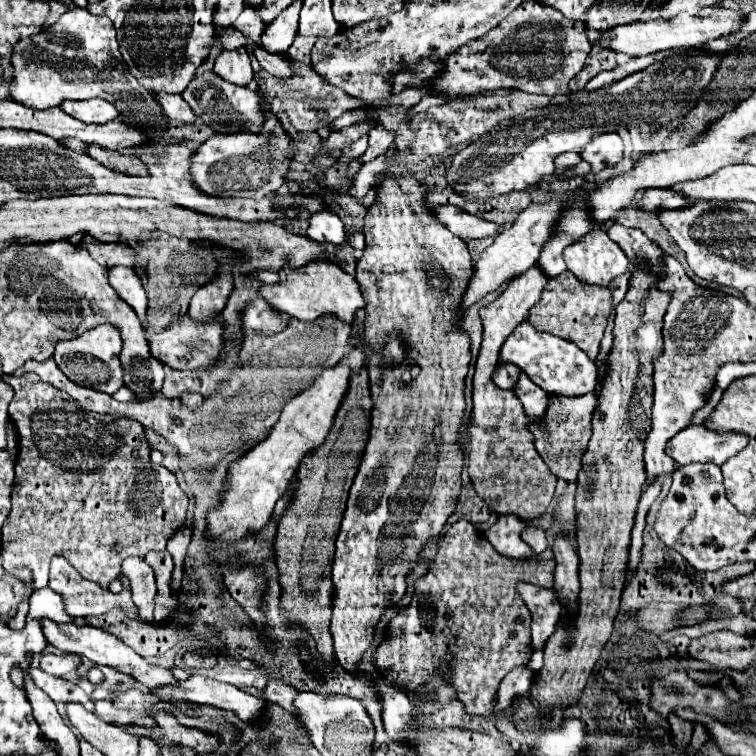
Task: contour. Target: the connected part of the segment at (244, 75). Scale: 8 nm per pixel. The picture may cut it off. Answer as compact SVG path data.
M244 47L234 51L222 51L214 63L214 71L222 75L226 81L236 85L248 85L254 77L250 55L246 53Z

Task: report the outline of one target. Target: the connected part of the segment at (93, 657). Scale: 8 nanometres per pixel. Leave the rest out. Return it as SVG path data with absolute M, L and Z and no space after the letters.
M42 619L42 631L44 637L50 645L54 645L60 651L68 651L68 653L85 656L90 661L102 663L102 665L110 665L116 667L128 675L134 675L140 683L144 683L148 689L150 687L158 687L162 683L176 683L176 679L172 677L172 673L168 669L162 669L158 665L150 665L146 663L142 657L138 657L128 645L124 645L118 637L114 637L108 631L102 631L98 627L92 625L78 625L78 623L54 623L50 619Z

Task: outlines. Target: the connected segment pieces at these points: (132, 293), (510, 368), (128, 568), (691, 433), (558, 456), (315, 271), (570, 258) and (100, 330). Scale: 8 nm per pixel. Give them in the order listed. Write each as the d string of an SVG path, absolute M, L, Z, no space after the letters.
M124 266L112 267L112 269L108 269L108 279L110 279L110 285L114 287L114 291L116 291L128 305L132 305L132 309L138 313L142 325L146 327L146 319L144 319L146 295L144 295L142 283L140 283L140 279L134 269Z
M502 363L502 367L494 373L494 383L498 387L502 387L502 389L510 389L512 391L516 387L516 381L518 381L520 373L522 373L522 369L516 367L514 363L512 365L510 363Z
M126 557L122 563L122 573L130 581L130 591L132 591L132 601L136 603L140 617L144 621L154 621L154 597L156 597L156 579L154 579L154 569L148 565L148 561L136 559L136 557Z
M690 425L682 429L674 439L670 439L666 453L680 465L686 463L714 463L722 465L732 455L742 451L750 441L748 435L740 435L738 431L718 433L710 431L702 425Z
M586 393L582 397L564 397L564 395L554 395L550 403L550 411L546 411L546 423L550 423L550 439L542 439L542 431L538 427L528 425L528 429L536 437L536 449L546 461L546 465L552 469L552 473L558 479L564 481L576 481L578 479L578 469L580 469L580 457L584 455L588 447L588 439L592 435L592 413L596 407L596 393Z
M316 259L298 269L286 265L282 267L282 279L274 285L262 285L258 289L258 295L276 309L280 309L282 313L302 321L314 321L322 313L336 313L338 317L350 323L354 321L356 311L366 303L356 279L330 259Z
M592 229L580 241L566 247L564 261L578 279L594 285L608 285L614 277L626 273L630 265L622 247L604 229Z
M102 323L86 333L82 333L76 339L70 341L62 341L58 343L56 351L54 351L54 359L58 363L58 367L62 369L62 373L72 379L78 385L96 389L96 391L104 391L108 395L114 395L122 385L124 385L124 367L120 361L120 351L122 351L122 337L118 327L110 325L110 323Z

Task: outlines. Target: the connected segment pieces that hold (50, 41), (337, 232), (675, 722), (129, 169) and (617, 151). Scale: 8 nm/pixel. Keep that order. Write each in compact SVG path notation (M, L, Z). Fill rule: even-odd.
M74 7L40 35L22 39L14 49L12 63L16 79L14 87L10 87L10 95L26 107L48 109L58 107L64 99L78 101L100 97L116 105L118 111L122 111L122 117L134 125L154 123L158 131L166 127L156 97L138 87L136 79L126 71L112 21L92 15L86 7Z
M318 211L310 217L310 227L306 231L306 237L318 243L332 243L340 245L346 239L344 225L340 217L332 211Z
M670 713L668 715L668 723L670 723L672 733L675 736L673 745L678 749L686 748L692 738L692 729L694 729L692 721L686 721L686 719L678 717L676 713Z
M88 145L88 153L102 163L104 167L110 167L114 171L120 171L124 175L134 175L134 177L148 177L148 169L146 165L136 159L134 155L122 153L122 151L110 151L110 149L102 149L98 145Z
M618 133L598 135L598 139L594 139L594 143L590 143L590 147L586 147L580 155L592 165L592 173L614 167L622 161L622 139Z

